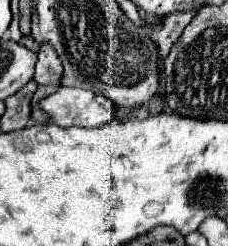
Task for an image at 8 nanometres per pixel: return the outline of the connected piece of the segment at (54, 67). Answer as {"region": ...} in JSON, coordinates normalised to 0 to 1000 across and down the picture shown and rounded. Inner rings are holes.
{"region":[[[211,171],[175,179],[149,325],[167,341],[219,341],[219,333],[246,333],[263,317],[272,317],[272,260],[263,260],[246,211],[228,203],[228,187],[211,187]]]}

